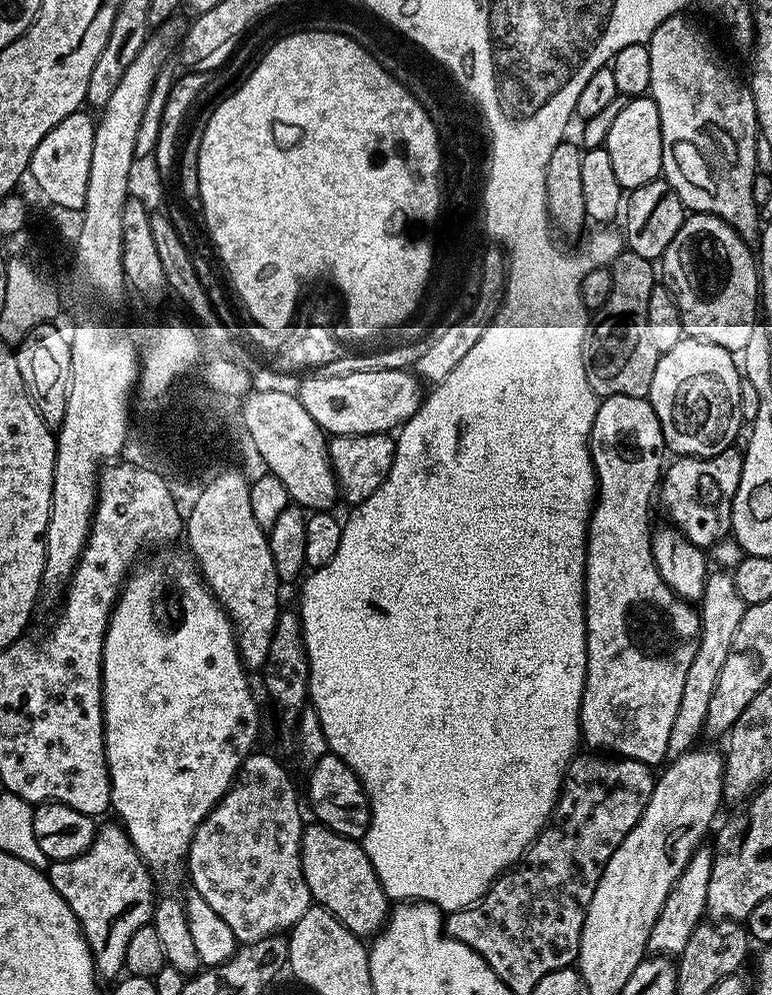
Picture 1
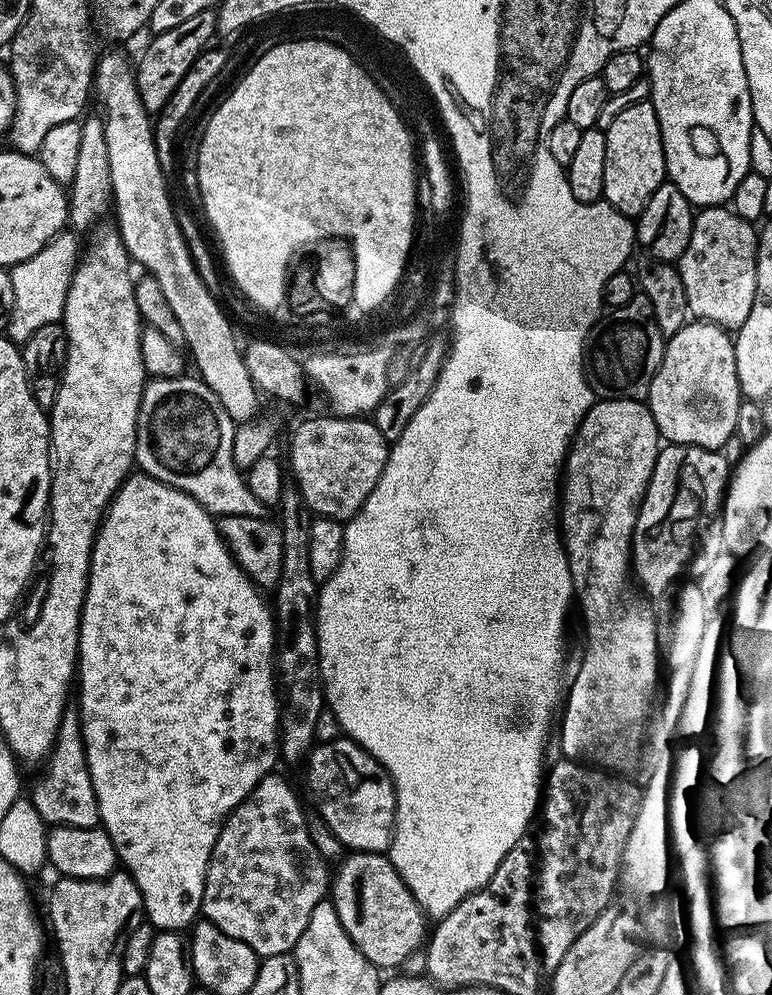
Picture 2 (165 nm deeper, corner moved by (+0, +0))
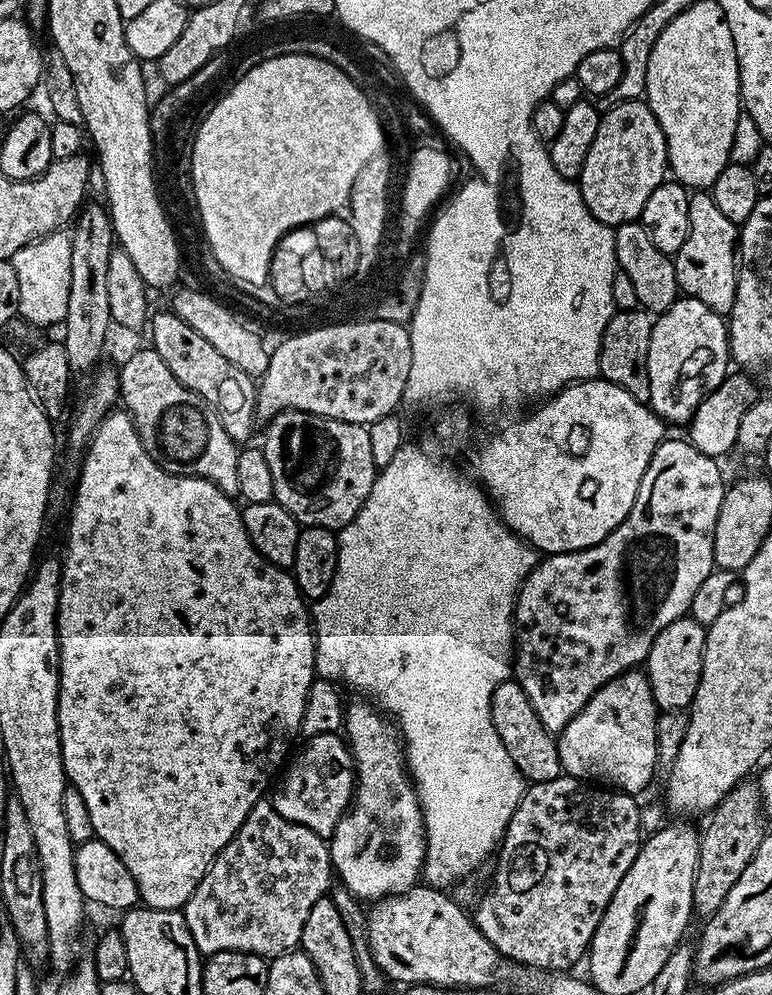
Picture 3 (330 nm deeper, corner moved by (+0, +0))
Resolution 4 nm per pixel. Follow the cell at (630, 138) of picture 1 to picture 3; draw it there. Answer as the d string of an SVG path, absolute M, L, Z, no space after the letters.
M643 99L630 100L607 109L601 115L598 135L594 138L594 146L590 146L590 154L586 154L578 187L590 214L598 222L609 226L629 224L631 220L640 219L646 198L650 198L657 186L664 183L668 171L668 147L662 126L658 126L658 118L654 118Z

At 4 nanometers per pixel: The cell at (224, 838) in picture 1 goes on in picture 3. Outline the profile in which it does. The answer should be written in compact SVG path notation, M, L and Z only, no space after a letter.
M262 798L253 806L250 814L246 814L242 826L234 834L234 838L230 838L227 846L216 855L215 862L208 867L206 874L198 882L194 894L190 894L190 898L185 902L182 911L186 918L186 926L190 930L190 938L194 938L194 946L198 946L200 955L204 958L213 956L216 952L249 952L255 956L265 958L278 956L282 952L291 952L299 945L302 938L302 926L306 926L306 918L310 914L310 906L314 906L314 902L318 902L325 896L333 880L334 869L329 841L304 825L287 821L281 814L278 814L278 810L275 809L271 802Z

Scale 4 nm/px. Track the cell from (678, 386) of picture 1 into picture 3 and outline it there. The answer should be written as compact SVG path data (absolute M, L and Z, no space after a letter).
M684 296L676 299L670 306L670 310L659 313L655 317L650 334L650 350L648 351L650 398L647 403L661 420L669 425L687 425L695 416L698 406L711 392L715 392L717 386L724 381L729 372L728 325L721 313L710 310L710 306L698 302L692 296Z

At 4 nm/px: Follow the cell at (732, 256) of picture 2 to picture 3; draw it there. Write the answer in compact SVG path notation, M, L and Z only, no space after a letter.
M696 190L688 197L690 202L690 234L682 242L682 250L675 254L678 286L684 296L692 296L698 302L710 306L710 310L721 314L731 313L736 297L736 274L738 271L738 226L718 210L711 191Z

